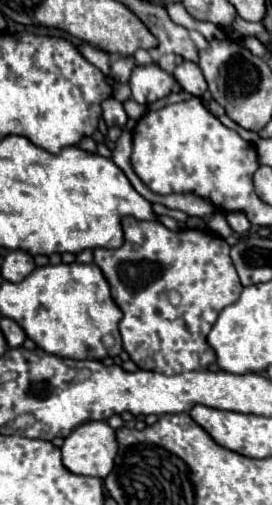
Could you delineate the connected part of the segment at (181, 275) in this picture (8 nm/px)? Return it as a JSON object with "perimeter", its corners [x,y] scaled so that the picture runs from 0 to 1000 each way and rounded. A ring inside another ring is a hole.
{"perimeter":[[[460,428],[452,440],[452,463],[460,463],[460,479],[438,495],[386,495],[386,491],[349,491],[342,495],[342,519],[371,531],[371,539],[386,543],[401,566],[408,566],[408,582],[430,598],[430,606],[452,618],[452,630],[438,638],[438,657],[452,665],[452,689],[467,693],[467,701],[482,705],[482,713],[518,729],[518,733],[563,733],[563,737],[599,737],[599,741],[665,741],[688,733],[761,733],[768,725],[798,721],[798,705],[783,697],[783,689],[761,681],[761,661],[776,653],[776,646],[790,642],[798,626],[813,622],[813,614],[827,606],[849,606],[857,598],[871,598],[893,566],[871,550],[871,539],[857,535],[857,523],[842,519],[842,483],[805,471],[798,463],[761,463],[754,455],[665,455],[665,459],[636,459],[621,451],[607,451],[592,440],[533,440],[533,436],[504,436],[489,428]]]}

